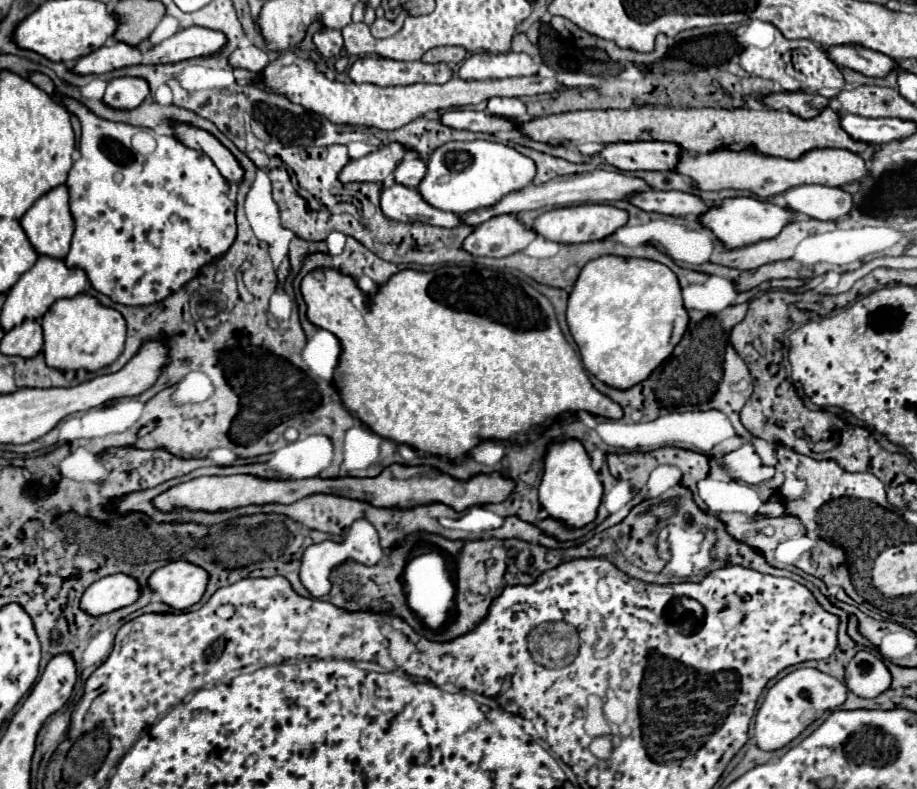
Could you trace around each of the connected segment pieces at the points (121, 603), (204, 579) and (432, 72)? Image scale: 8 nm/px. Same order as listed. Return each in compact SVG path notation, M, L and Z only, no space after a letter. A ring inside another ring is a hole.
M114 573L92 583L82 595L80 607L90 615L104 615L134 603L140 597L140 585L136 577L126 573Z
M178 559L156 569L148 583L164 603L174 609L188 609L198 603L206 591L210 573L200 565Z
M364 57L352 64L348 76L354 83L394 87L394 85L412 85L412 83L446 83L454 77L454 69L448 63L428 65L421 60L399 61Z

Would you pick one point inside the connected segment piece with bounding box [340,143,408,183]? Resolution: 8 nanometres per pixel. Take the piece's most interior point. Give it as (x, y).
(377, 166)

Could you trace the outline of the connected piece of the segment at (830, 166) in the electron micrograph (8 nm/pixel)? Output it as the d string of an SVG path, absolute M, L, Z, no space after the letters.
M718 149L712 153L698 155L698 157L684 153L680 157L680 165L676 167L676 171L682 175L690 175L702 191L746 189L746 191L756 193L762 199L782 195L800 185L816 183L816 185L840 187L840 185L862 181L866 175L870 175L870 169L860 155L852 151L844 151L844 149L814 149L812 153L806 153L798 161L788 161L780 157L764 157L764 155L756 155L750 149L740 151L740 153Z

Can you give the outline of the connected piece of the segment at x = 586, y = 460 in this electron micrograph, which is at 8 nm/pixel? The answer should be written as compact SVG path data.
M564 439L550 443L544 455L544 475L538 487L540 503L548 511L550 517L560 519L572 527L584 527L594 521L600 499L602 499L602 483L598 473L592 469L592 461L578 439Z

